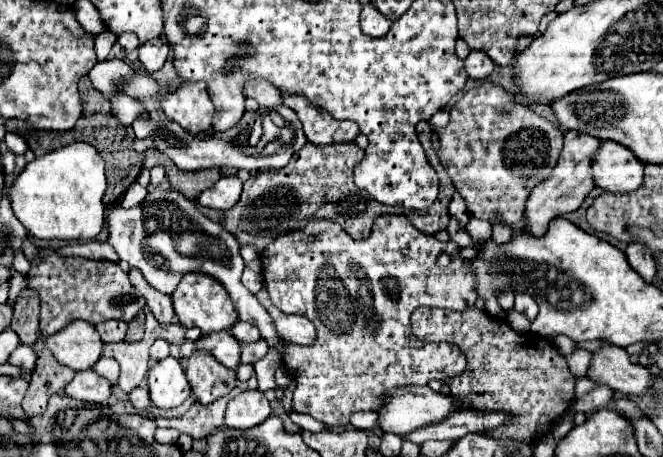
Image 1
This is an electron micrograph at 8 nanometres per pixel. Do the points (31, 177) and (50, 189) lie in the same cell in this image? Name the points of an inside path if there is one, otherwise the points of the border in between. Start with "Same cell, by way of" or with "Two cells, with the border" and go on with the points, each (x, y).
Same cell, by way of (40, 188)

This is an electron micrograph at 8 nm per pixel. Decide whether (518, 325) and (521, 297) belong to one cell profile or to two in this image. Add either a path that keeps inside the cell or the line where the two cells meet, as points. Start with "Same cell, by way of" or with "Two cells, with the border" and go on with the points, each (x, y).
Two cells, with the border (514, 309), (516, 309), (518, 312), (524, 313), (532, 322)

